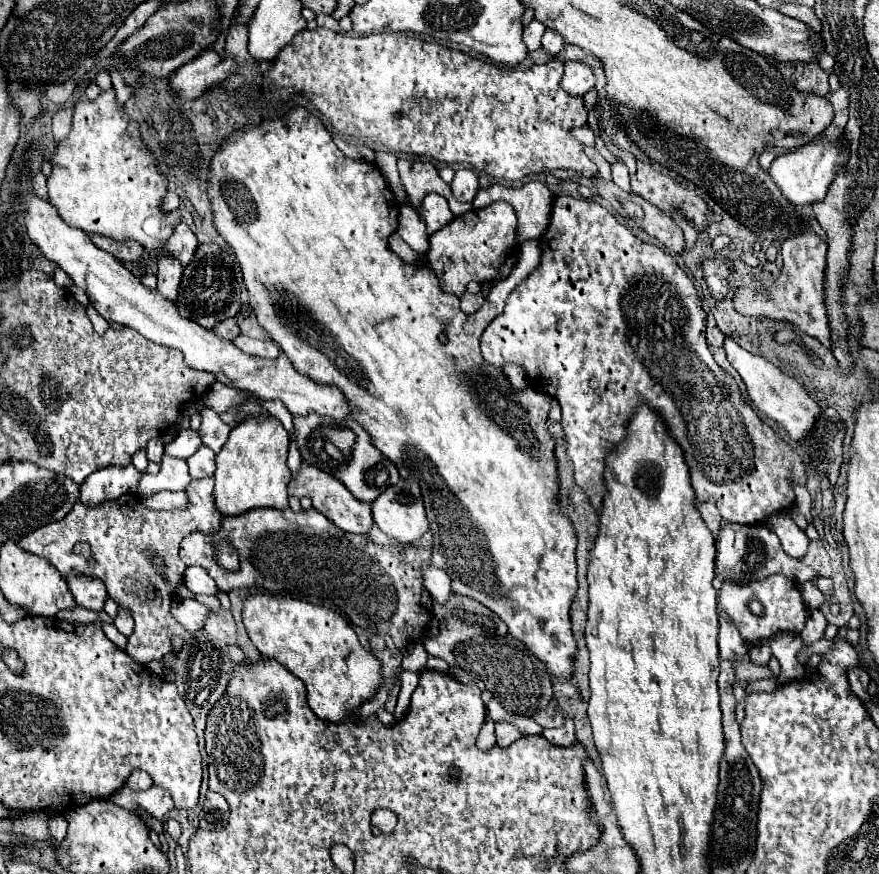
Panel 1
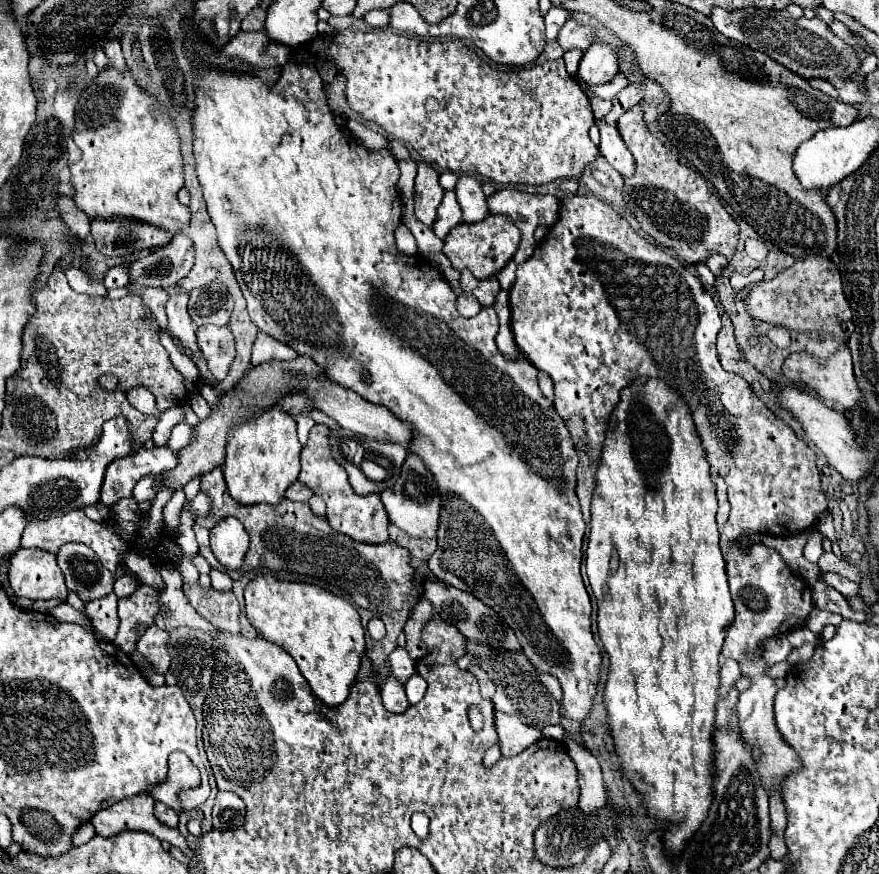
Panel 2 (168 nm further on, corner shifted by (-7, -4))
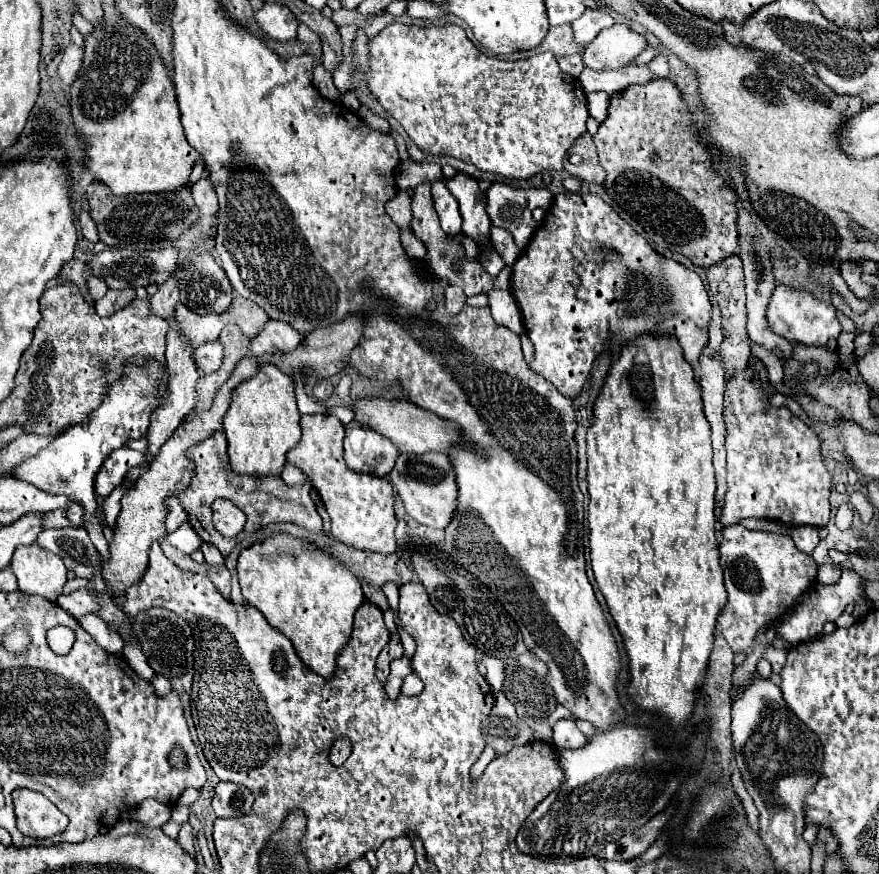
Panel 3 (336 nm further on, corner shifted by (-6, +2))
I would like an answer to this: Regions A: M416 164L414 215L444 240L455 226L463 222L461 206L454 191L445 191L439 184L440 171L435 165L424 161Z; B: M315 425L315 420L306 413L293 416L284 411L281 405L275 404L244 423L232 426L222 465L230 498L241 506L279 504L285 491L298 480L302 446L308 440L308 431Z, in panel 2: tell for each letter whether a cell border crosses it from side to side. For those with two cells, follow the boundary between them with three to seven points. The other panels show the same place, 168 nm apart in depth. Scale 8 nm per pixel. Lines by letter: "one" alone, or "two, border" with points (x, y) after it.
A: two, border (445, 191), (437, 206), (432, 228)
B: two, border (295, 416), (297, 437), (302, 445)

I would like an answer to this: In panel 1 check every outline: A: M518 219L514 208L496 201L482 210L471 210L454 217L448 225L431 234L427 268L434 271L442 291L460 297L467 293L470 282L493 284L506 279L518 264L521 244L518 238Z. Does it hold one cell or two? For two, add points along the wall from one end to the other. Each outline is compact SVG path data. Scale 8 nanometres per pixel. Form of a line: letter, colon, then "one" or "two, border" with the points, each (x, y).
A: one

